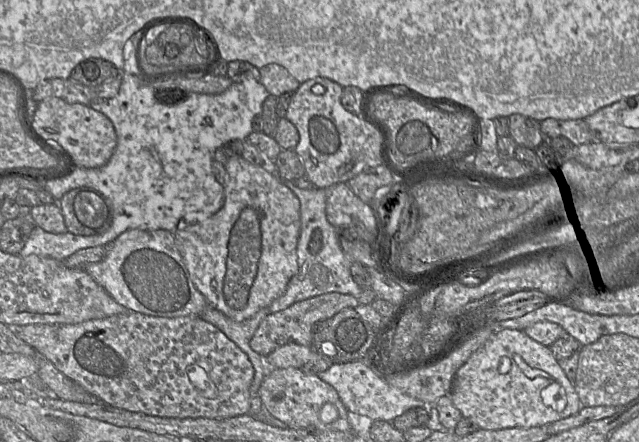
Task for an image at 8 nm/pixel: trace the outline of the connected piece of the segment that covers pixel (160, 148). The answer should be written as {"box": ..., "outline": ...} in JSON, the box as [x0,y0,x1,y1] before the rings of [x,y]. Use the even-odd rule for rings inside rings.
{"box":[19,72,270,262],"outline":[[[122,72],[122,83],[118,94],[110,99],[94,99],[89,106],[104,114],[113,124],[117,134],[117,146],[109,161],[99,168],[77,167],[69,176],[41,182],[55,200],[59,200],[65,193],[75,188],[90,188],[101,193],[111,207],[111,223],[100,234],[83,236],[69,231],[63,233],[46,232],[35,225],[24,243],[19,255],[26,257],[36,254],[50,257],[62,262],[74,252],[99,246],[109,245],[123,232],[130,229],[166,230],[174,232],[185,220],[208,218],[215,214],[223,205],[224,188],[217,182],[212,171],[214,151],[225,142],[231,140],[245,141],[253,132],[253,119],[262,113],[262,105],[270,95],[260,81],[248,79],[232,85],[220,94],[181,93],[176,90],[154,90],[154,86],[143,82],[137,75]],[[155,93],[173,95],[163,97],[172,99],[168,105],[158,103]]]}

